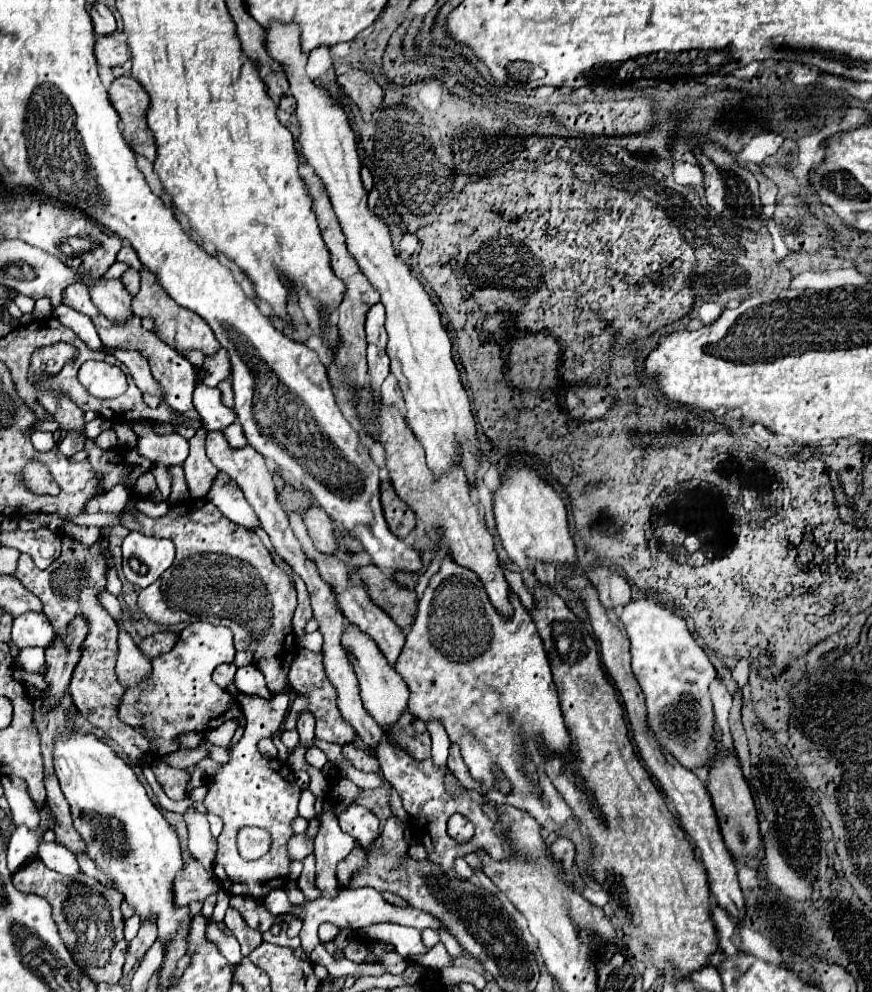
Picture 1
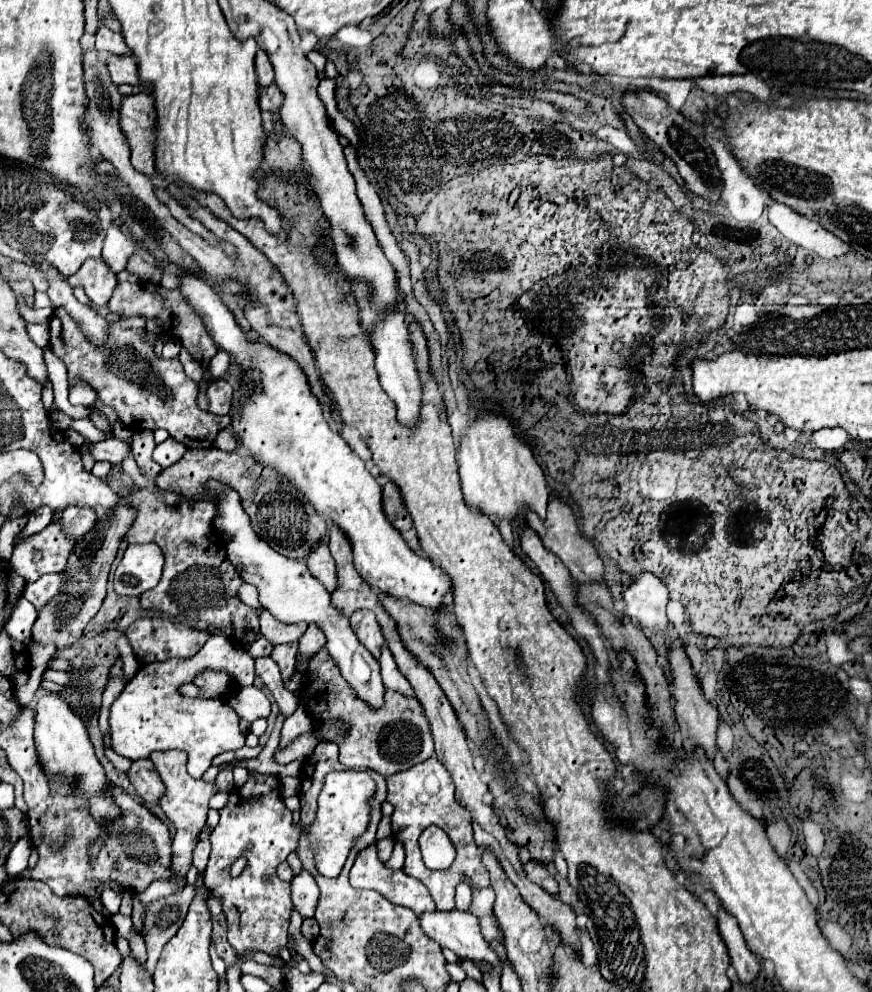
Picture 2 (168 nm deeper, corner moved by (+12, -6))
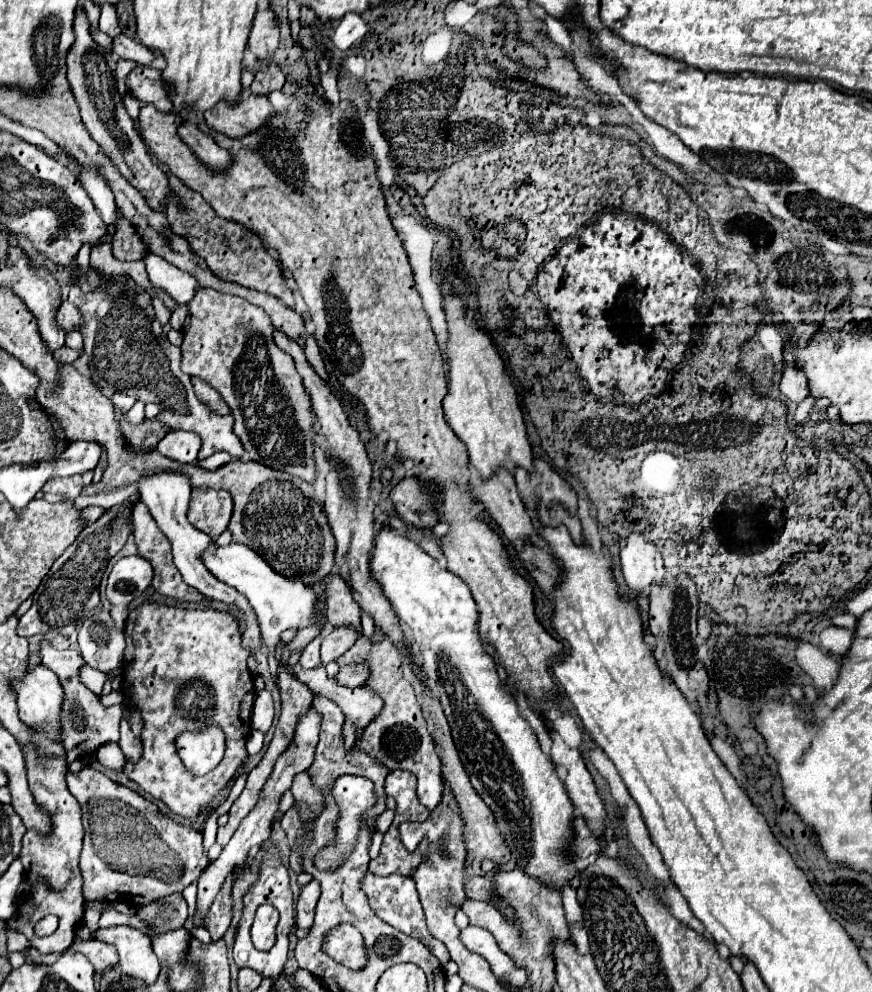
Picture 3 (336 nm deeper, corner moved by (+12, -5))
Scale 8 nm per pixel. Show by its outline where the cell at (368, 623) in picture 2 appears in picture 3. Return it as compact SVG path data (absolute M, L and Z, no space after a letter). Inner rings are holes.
M340 626L328 634L322 636L322 658L320 666L326 666L328 662L334 662L338 656L342 656L346 650L350 650L360 634L350 626Z

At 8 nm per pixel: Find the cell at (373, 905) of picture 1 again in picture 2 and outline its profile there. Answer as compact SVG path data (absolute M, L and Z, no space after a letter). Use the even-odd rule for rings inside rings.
M434 911L418 917L422 931L434 939L440 947L452 949L462 959L480 959L492 965L492 969L502 971L504 959L484 941L480 933L478 919L464 911Z

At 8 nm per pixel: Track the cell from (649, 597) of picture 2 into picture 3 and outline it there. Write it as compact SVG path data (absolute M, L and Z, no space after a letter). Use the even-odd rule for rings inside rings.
M640 534L626 538L622 550L622 572L634 594L648 594L652 584L664 582L664 564L658 548Z

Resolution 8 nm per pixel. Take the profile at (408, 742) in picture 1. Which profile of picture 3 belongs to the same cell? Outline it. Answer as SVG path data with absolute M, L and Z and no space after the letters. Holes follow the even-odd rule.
M362 636L336 662L338 662L338 666L350 666L350 664L364 664L366 662L370 676L362 686L370 688L384 702L380 714L364 728L364 732L362 732L362 736L354 748L358 752L366 752L372 760L386 766L388 770L408 770L408 772L416 774L418 800L420 804L424 804L426 808L432 810L440 802L440 796L442 796L440 758L436 754L434 736L428 732L426 718L422 714L422 706L418 704L414 688L404 674L404 664L402 664L400 652L394 648L394 644L388 638L384 638L382 642L372 642L372 640L366 640L366 636Z

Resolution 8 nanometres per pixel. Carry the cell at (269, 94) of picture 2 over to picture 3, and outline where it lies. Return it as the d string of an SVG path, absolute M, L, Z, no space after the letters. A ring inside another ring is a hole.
M270 62L268 66L262 66L260 72L256 72L256 78L250 90L256 96L268 96L274 90L282 90L284 82L286 82L286 76L282 74L282 70L274 62Z

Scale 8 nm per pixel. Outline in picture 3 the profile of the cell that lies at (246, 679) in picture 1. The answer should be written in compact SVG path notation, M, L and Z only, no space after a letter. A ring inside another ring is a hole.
M252 730L250 736L248 736L248 742L246 742L246 750L248 750L248 754L256 754L256 752L260 752L262 742L264 742L264 734L262 734L260 730Z

